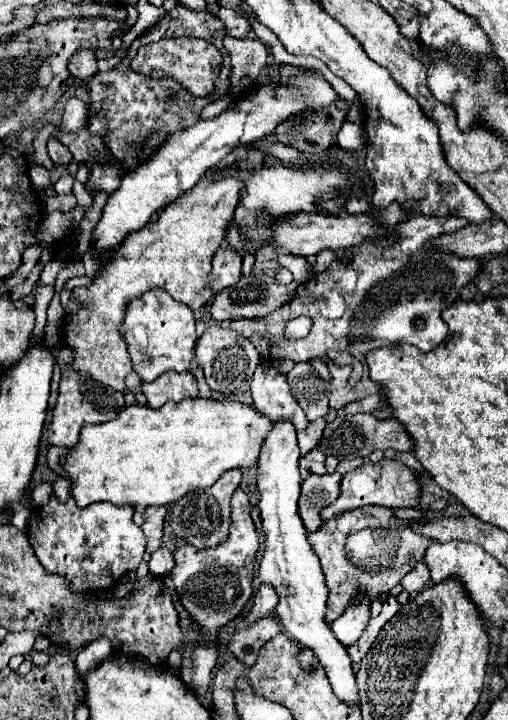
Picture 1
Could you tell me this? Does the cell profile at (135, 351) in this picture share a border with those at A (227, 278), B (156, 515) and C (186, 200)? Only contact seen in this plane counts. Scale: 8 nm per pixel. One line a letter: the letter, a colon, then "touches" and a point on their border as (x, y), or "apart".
A: apart
B: apart
C: touches (141, 296)

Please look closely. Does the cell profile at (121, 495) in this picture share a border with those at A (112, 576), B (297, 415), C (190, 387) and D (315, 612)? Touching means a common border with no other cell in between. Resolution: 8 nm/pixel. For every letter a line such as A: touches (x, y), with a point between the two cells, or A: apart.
A: touches (100, 501)
B: touches (262, 414)
C: touches (171, 400)
D: touches (262, 442)

